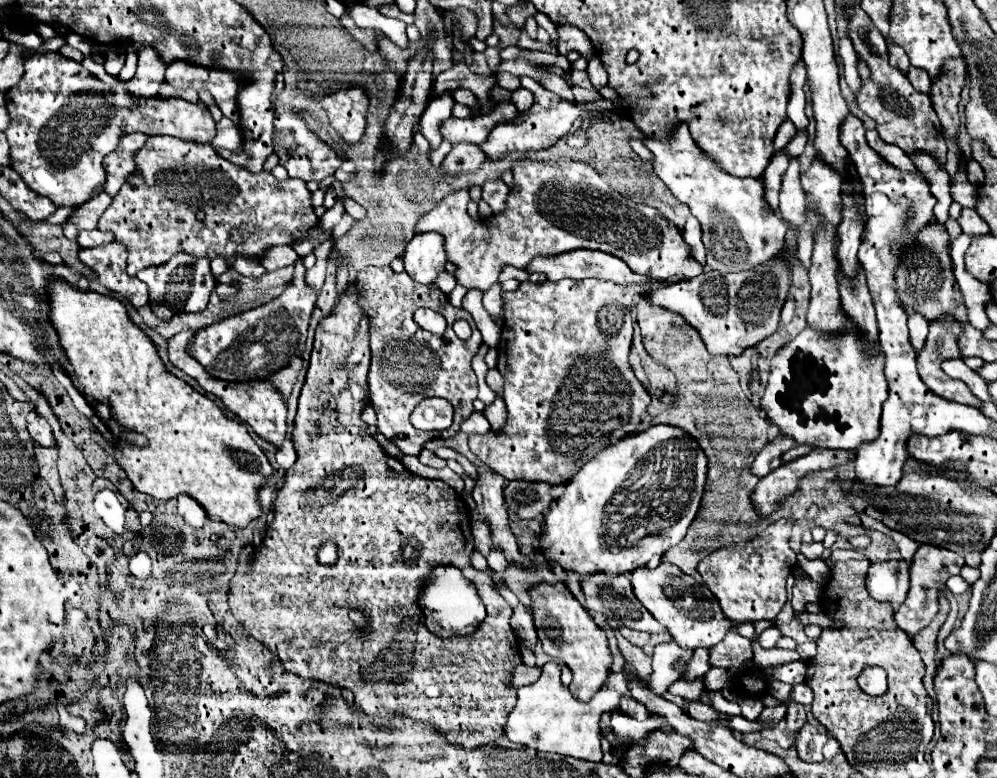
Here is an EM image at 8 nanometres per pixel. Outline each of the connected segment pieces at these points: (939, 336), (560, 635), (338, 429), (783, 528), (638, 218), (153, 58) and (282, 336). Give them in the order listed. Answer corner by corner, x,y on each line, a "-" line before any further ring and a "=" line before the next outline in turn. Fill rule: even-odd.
937,320
937,324
929,324
925,348
917,354
919,376
935,394
947,400
957,400
959,404
979,406
981,400
971,394
965,382
953,380
941,370
943,360
961,358
961,354
957,352
957,340
953,340
953,336
957,336
959,330
961,326
953,324
953,320
945,320
945,324
941,324
941,320
=
537,584
529,590
529,596
533,602
533,620
543,644
543,652
573,672
573,680
569,684
571,694
581,702
589,702
597,690
607,686
607,676
613,664
605,632
591,620
587,610
563,584
=
349,286
349,290
343,296
339,296
331,316
321,320
321,324
315,332
315,346
313,346
313,352
311,352
311,366
307,370
307,380
305,380
305,386
303,386
301,396
299,396
299,410
297,410
295,430
293,430
293,446
295,446
295,452
297,452
297,462
287,472
283,488
277,490
275,518
271,522
271,532
263,538
263,544
257,552
253,552
251,548
245,548
241,552
237,574
231,580
231,592
229,592
231,612
251,636
255,636
265,648
269,648
281,660
281,664
287,672
297,674
301,678
313,678
313,680
321,680
321,682
351,690
353,698
355,698
355,704
365,714
381,716
381,718
393,718
395,714
401,714
401,716
413,718
419,724
433,726
437,732
441,732
445,736
445,740
449,744
455,744
455,746
461,746
461,748
467,748
467,750
485,746
485,744
493,744
503,734
501,728
505,724
505,716
509,716
509,712
513,710
513,704
517,702
515,690
507,688
507,684
511,680
511,672
521,664
519,642
515,638
515,632
509,626
509,618
511,618
513,610
509,608
505,598
493,588
493,582
489,580
489,576
471,566
469,556
473,552
473,536
471,536
467,504
463,502
463,498
451,486
447,486
443,480
429,480
429,478
421,478
421,476
409,472
399,460
385,456
385,452
379,446
375,446
375,450
371,452
371,458
363,456
365,462
361,460
361,464
359,464
361,468
357,466
353,470
353,478
337,478
337,440
339,440
339,446
343,446
349,440
353,442
353,438
357,438
357,436
359,438
369,438
369,436
359,434
365,428
365,424
361,420
361,410
369,402
369,394
365,392
365,386
360,386
350,378
346,365
346,360
349,364
349,358
369,358
369,320
363,314
363,310
359,308
359,294
355,292
353,286
-
325,540
333,540
339,546
339,560
333,566
321,566
317,562
317,550
-
439,564
449,564
449,566
459,568
475,584
477,592
481,594
483,604
487,606
487,618
481,624
481,628
477,628
477,632
473,632
473,636
465,636
465,638
455,638
453,636
449,640
441,640
437,636
431,636
431,632
425,628
425,616
421,616
421,610
417,608
417,596
419,596
419,588
421,588
421,578
427,576
-
351,610
363,610
363,612
369,612
369,616
373,616
373,636
361,636
361,632
357,632
357,628
353,628
353,621
349,617
=
785,520
771,524
759,538
735,544
735,548
723,548
709,554
699,564
699,574
705,586
715,594
721,604
721,610
727,620
741,624
741,622
757,622
757,620
771,620
781,612
783,604
787,602
787,576
793,572
797,578
805,578
805,570
797,562
797,554
789,548
791,526
=
519,158
513,162
513,186
509,190
505,208
499,214
493,214
485,220
473,220
467,214
467,203
470,201
469,192
462,189
445,196
441,202
435,204
435,208
425,214
417,226
415,234
421,232
437,232
445,240
445,252
447,260
455,266
455,280
463,288
471,290
489,290
491,284
497,282
499,272
505,266
515,266
515,268
527,268
531,260
539,254
543,256
555,256
573,248
593,248
593,250
603,250
609,252
617,258
621,258
633,272
649,276
649,278
669,278
675,274
685,274
687,278
695,278
703,272
703,266
697,264
691,254
689,246
683,242
681,230
675,228
675,224
667,222
663,216
651,216
643,214
641,208
635,204
625,204
623,196
619,192
611,192
609,184
585,162
575,162
575,160
531,160
531,158
=
143,48
143,52
139,54
139,62
137,62
137,74
133,80
127,82
127,94
131,98
157,96
165,68
167,66
159,62
157,52
153,52
153,48
=
297,272
293,284
277,300
197,330
189,340
187,354
193,356
213,378
219,380
267,380
271,374
289,366
291,360
299,358
305,350
309,318
315,308
315,300
315,292
305,284
303,274

